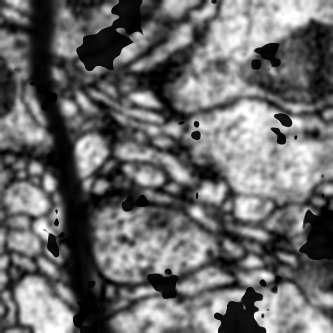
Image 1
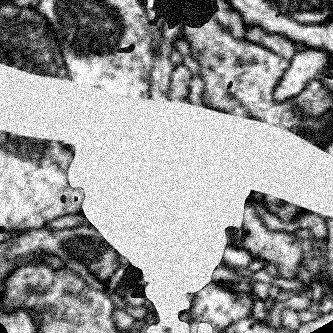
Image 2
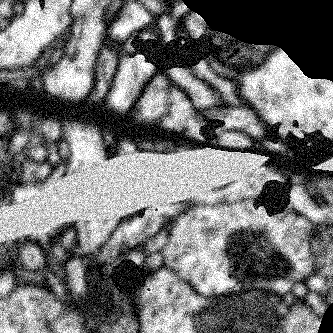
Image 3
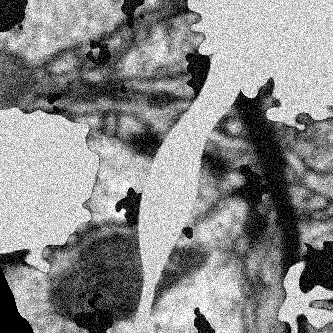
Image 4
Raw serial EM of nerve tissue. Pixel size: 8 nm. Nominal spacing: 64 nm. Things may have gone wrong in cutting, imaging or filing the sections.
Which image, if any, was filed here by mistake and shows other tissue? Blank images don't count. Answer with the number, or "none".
none

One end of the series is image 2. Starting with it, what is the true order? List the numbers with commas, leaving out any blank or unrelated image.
2, 3, 1, 4

